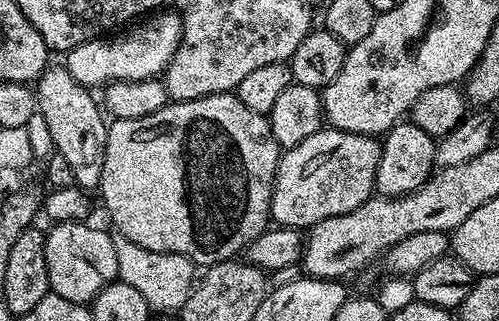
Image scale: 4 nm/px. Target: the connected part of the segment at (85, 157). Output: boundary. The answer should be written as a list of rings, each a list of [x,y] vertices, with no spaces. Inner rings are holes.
[[[52,63],[44,68],[34,85],[37,116],[47,127],[47,136],[51,139],[54,151],[73,170],[75,184],[84,190],[98,189],[101,182],[101,166],[107,141],[107,125],[104,109],[100,101],[93,97],[92,89],[77,82],[73,74],[62,63]]]

